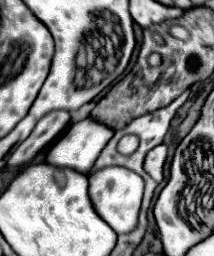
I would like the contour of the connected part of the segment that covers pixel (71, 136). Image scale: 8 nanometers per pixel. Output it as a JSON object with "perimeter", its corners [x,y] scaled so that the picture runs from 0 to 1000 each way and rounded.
{"perimeter":[[[430,461],[374,469],[336,484],[308,523],[224,586],[215,633],[411,680],[523,523],[533,516],[505,492],[477,492]]]}

